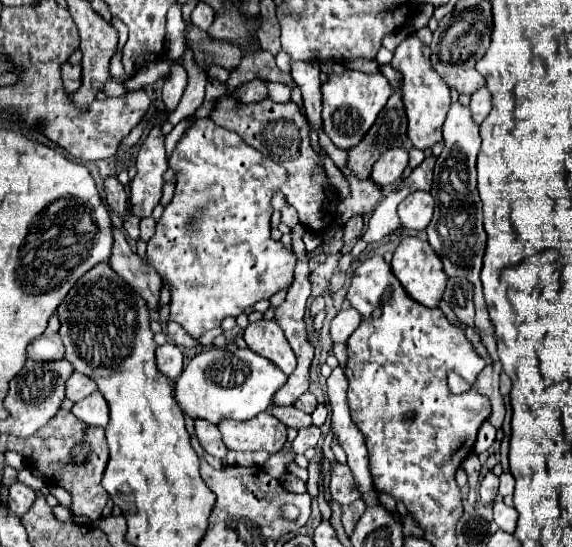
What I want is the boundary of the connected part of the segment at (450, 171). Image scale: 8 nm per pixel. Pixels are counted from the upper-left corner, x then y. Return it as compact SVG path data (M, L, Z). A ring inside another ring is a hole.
M459 103L451 105L445 125L443 125L443 139L445 147L443 153L437 157L435 163L435 175L433 175L433 189L431 195L435 197L435 213L427 227L429 245L433 251L441 257L443 269L449 277L465 277L475 285L475 327L481 343L487 347L489 355L497 357L497 345L493 337L493 323L487 313L487 305L481 293L481 259L485 253L485 231L483 231L483 203L477 193L477 169L475 159L481 145L479 137L479 125L473 123L469 107L463 107Z

